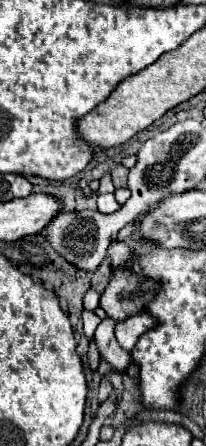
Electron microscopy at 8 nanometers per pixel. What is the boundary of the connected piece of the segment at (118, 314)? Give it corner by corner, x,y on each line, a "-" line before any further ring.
114,234
108,246
108,258
112,260
112,278
100,296
100,308
104,308
106,316
114,322
122,322
128,316
142,312
144,304
152,300
152,294
158,288
154,280
134,276
124,270
124,262
130,254
132,246
124,240
118,240
118,234

